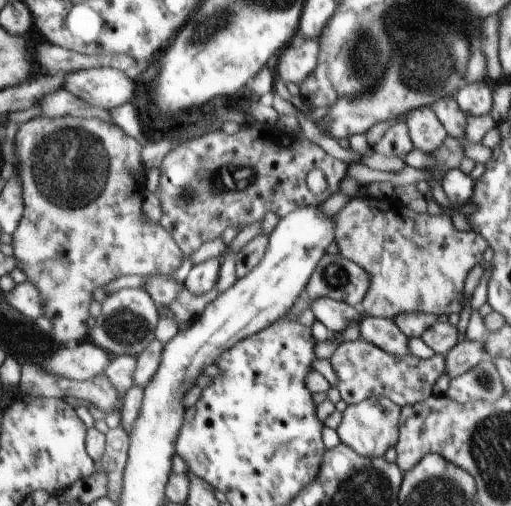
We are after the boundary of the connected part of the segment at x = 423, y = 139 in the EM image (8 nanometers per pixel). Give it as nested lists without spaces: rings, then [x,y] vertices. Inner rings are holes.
[[[431,107],[415,108],[403,119],[407,124],[413,147],[425,153],[437,150],[448,136],[443,124],[435,116]]]

